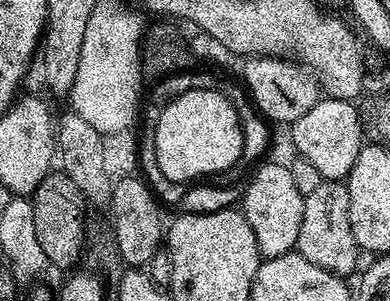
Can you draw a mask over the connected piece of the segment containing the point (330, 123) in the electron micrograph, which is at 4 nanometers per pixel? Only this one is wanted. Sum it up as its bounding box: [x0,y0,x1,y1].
[290,98,366,181]

